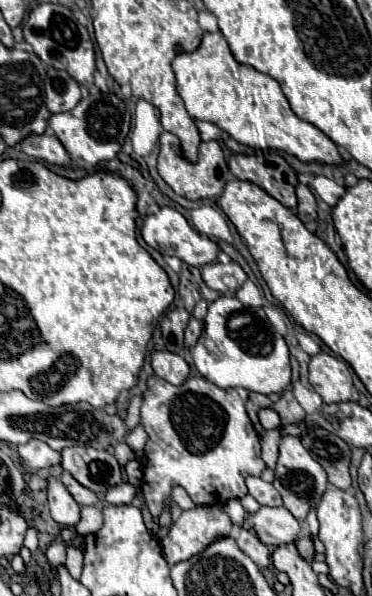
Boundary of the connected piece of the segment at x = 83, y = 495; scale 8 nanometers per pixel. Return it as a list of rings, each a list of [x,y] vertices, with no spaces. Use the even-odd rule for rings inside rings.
[[[68,471],[62,473],[62,483],[68,487],[68,491],[72,493],[72,497],[76,499],[78,505],[96,505],[98,503],[98,497],[94,491],[88,491],[88,487],[76,483],[76,479],[72,479],[72,475],[68,475]]]

